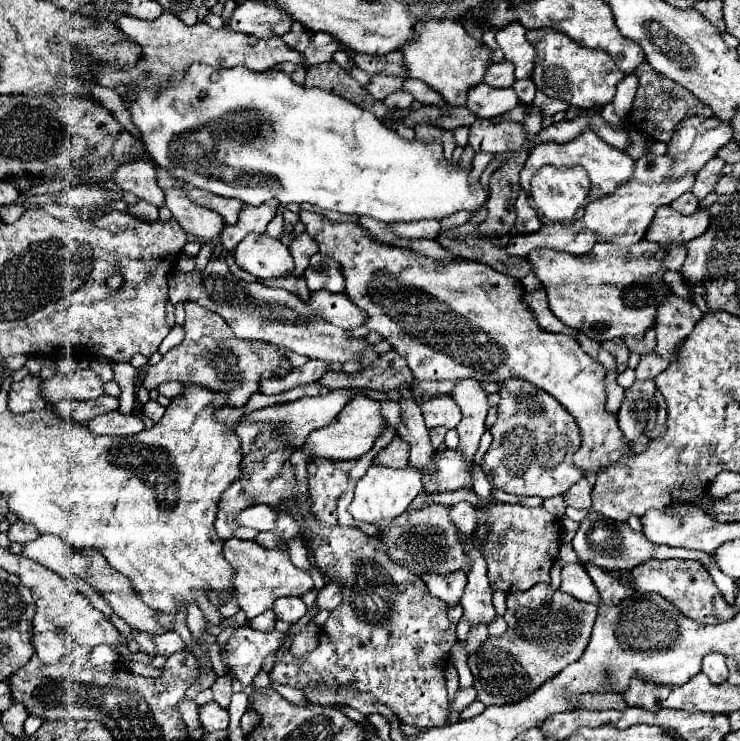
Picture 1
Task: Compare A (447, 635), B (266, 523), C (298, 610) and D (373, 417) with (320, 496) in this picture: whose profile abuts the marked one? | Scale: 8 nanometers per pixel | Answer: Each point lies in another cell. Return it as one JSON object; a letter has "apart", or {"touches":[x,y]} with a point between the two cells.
{"A":{"touches":[321,521]},"B":"apart","C":"apart","D":{"touches":[325,458]}}

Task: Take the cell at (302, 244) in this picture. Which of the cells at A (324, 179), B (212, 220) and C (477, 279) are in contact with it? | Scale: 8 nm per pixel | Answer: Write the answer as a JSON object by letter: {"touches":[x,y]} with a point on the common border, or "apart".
{"A":"apart","B":"apart","C":{"touches":[314,239]}}

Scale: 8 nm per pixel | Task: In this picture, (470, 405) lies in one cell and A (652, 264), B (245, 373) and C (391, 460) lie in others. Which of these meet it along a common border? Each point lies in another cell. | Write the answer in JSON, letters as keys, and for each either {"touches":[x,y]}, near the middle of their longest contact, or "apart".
{"A":"apart","B":"apart","C":"apart"}

